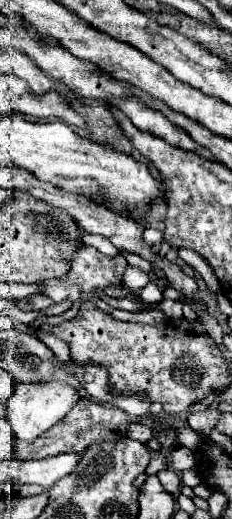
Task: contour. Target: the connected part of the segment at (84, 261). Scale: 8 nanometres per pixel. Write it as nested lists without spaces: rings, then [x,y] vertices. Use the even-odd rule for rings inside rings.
[[[82,247],[74,257],[72,257],[72,269],[70,273],[66,273],[64,277],[58,279],[46,279],[40,281],[38,287],[42,289],[42,295],[52,297],[56,303],[70,299],[70,301],[78,301],[80,293],[88,291],[98,295],[100,291],[104,291],[108,285],[122,285],[122,277],[124,277],[124,269],[126,269],[126,259],[122,255],[118,255],[116,259],[110,259],[106,255],[102,255],[98,249],[94,247]]]

